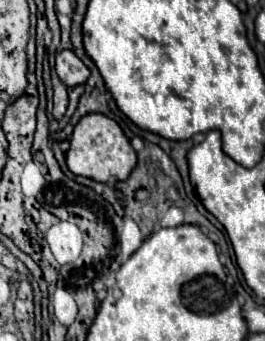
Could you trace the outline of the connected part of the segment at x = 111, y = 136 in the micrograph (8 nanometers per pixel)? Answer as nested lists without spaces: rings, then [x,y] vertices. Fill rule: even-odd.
[[[88,113],[78,121],[72,133],[70,149],[66,153],[66,165],[76,175],[84,175],[106,185],[116,185],[118,181],[124,181],[136,167],[136,151],[114,119],[102,113]]]

